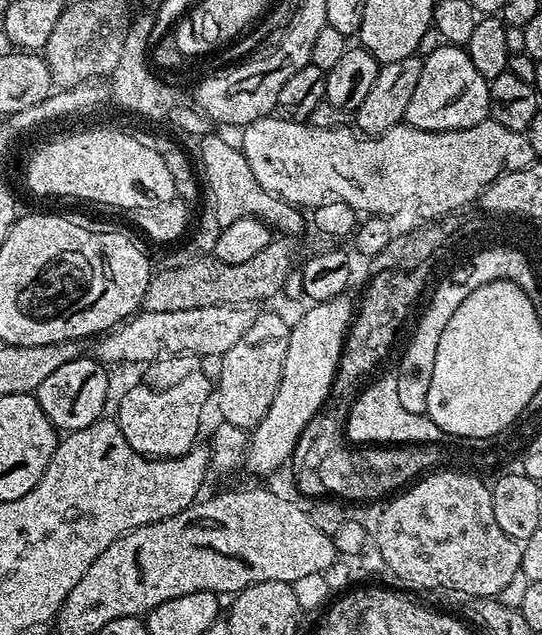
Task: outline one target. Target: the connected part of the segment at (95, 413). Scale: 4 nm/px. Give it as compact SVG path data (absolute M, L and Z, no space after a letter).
M83 356L63 364L40 388L36 397L40 408L48 416L48 420L59 431L69 432L88 428L93 422L103 417L106 397L110 394L110 374L105 365L93 356Z

